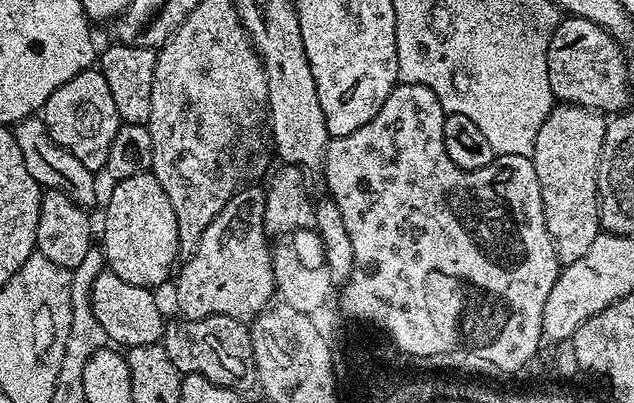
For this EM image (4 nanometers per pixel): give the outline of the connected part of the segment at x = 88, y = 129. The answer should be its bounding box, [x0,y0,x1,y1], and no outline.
[40,69,123,173]

